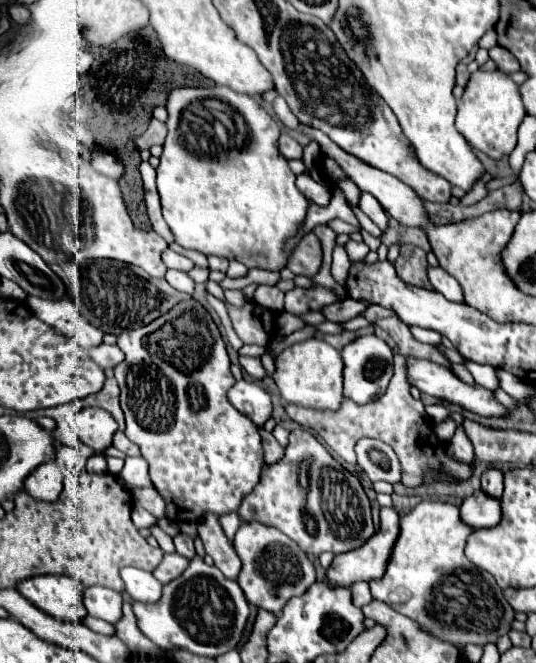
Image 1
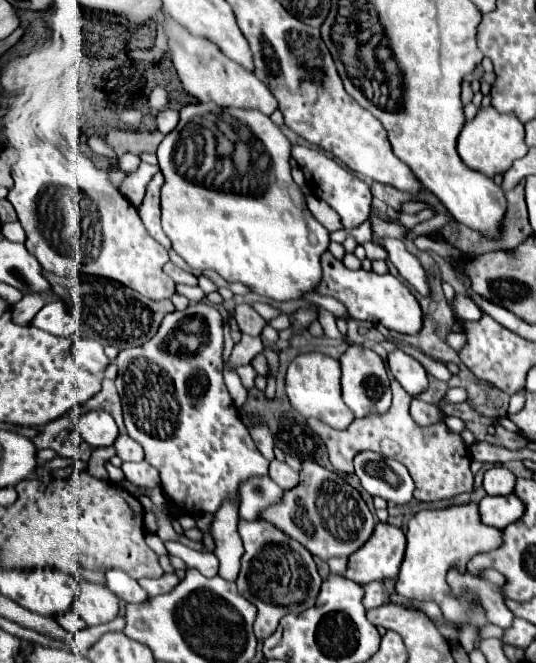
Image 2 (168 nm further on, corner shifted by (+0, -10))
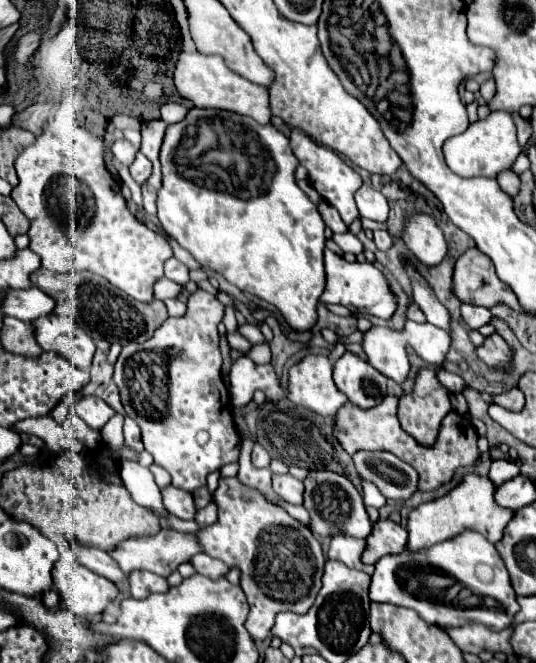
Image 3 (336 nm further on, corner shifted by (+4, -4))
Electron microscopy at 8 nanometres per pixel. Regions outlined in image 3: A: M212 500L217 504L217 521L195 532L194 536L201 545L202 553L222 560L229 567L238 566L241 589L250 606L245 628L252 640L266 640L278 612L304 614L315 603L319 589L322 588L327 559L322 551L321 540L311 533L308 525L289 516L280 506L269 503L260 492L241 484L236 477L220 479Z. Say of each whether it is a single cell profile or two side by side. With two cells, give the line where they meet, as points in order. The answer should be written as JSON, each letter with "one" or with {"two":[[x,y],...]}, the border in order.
{"A":"one"}

